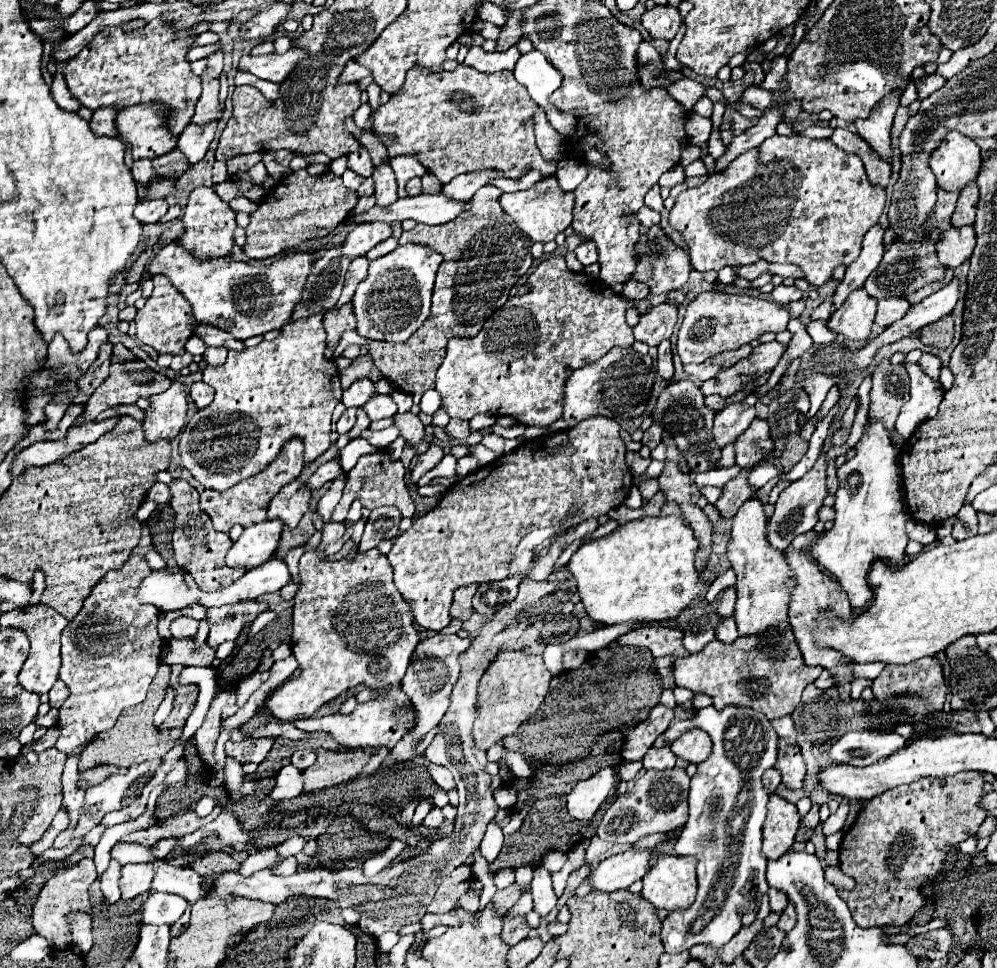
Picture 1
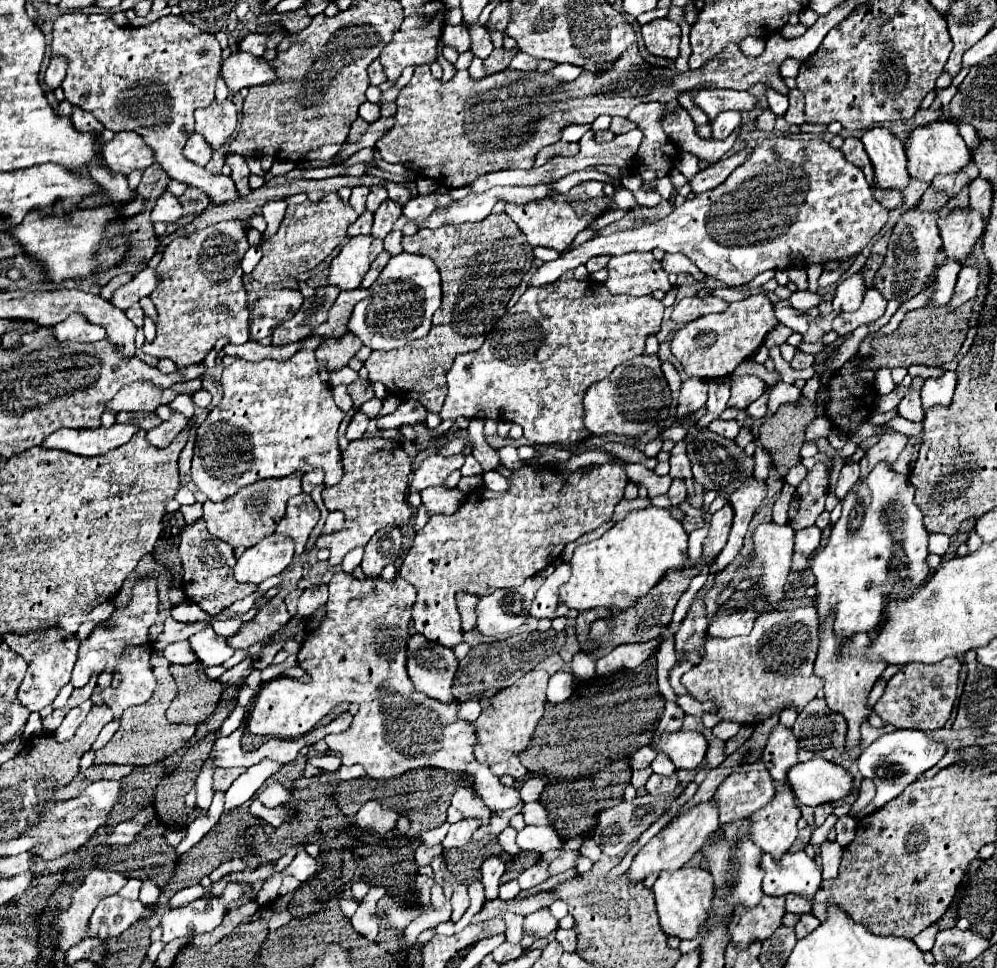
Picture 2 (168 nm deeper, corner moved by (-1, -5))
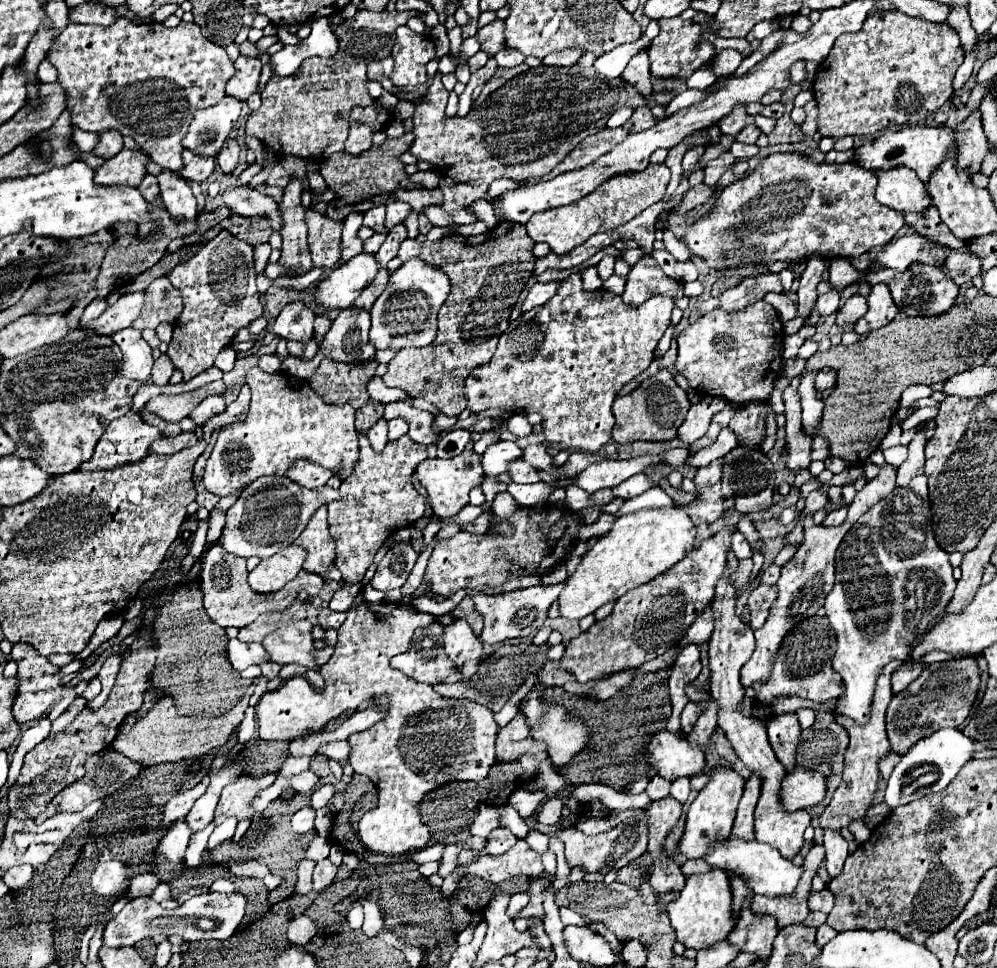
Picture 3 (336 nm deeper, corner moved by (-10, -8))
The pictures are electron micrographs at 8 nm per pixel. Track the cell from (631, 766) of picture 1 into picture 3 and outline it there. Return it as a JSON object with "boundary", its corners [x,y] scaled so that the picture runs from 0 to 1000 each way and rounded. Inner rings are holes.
{"boundary":[[[655,802],[647,818],[651,820],[653,826],[661,826],[661,824],[665,824],[665,822],[671,820],[671,812],[673,812],[671,806],[665,806],[663,802]]]}

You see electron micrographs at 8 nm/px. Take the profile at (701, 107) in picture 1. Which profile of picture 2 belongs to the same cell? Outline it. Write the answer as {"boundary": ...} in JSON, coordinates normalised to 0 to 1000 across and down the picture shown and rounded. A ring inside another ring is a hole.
{"boundary":[[[722,117],[714,127],[714,144],[728,144],[744,127],[742,117]]]}

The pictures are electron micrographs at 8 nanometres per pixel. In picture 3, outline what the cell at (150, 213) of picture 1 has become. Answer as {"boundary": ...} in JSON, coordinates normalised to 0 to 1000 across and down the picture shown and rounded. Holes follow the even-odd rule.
{"boundary":[[[163,176],[159,182],[159,194],[165,217],[178,231],[198,227],[198,207],[192,200],[192,194],[178,180]]]}

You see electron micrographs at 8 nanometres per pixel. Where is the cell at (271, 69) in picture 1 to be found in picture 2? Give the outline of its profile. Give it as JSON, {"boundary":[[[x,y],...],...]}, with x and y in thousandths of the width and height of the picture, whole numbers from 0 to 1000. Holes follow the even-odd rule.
{"boundary":[[[237,53],[229,61],[225,61],[221,77],[233,96],[239,96],[245,90],[275,84],[275,71],[271,71],[271,65],[267,61],[243,53]]]}

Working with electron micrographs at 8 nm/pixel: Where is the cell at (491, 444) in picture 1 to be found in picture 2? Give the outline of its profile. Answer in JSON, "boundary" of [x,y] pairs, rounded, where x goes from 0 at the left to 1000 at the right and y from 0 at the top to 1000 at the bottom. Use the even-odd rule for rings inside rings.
{"boundary":[[[514,460],[512,462],[504,462],[504,464],[499,464],[499,468],[504,472],[504,480],[506,482],[510,482],[514,487],[526,482],[526,476],[520,472],[520,464],[518,462],[514,462]]]}

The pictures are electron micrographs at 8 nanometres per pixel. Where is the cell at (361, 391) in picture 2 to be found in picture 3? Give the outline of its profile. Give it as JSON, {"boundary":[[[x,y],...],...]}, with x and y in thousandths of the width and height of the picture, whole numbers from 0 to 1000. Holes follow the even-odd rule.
{"boundary":[[[366,417],[358,424],[358,444],[368,446],[380,432],[384,432],[384,417]]]}

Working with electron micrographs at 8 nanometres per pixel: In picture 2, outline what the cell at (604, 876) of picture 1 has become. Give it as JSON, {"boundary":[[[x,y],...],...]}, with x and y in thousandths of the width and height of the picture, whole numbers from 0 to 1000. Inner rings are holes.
{"boundary":[[[716,825],[700,830],[696,834],[692,834],[690,838],[686,838],[684,842],[680,842],[674,850],[670,850],[656,867],[652,867],[642,881],[636,885],[630,906],[634,910],[646,910],[650,904],[654,902],[664,902],[664,900],[678,900],[682,896],[686,896],[698,881],[704,879],[704,875],[708,873],[710,865],[722,854],[720,848],[720,830]]]}

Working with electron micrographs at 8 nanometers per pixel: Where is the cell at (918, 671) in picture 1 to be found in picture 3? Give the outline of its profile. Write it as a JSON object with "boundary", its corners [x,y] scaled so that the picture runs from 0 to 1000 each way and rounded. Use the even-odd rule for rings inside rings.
{"boundary":[[[956,680],[930,688],[906,715],[898,717],[890,731],[890,760],[894,775],[908,779],[920,764],[944,754],[962,752],[978,725],[982,713],[982,690],[978,680]]]}

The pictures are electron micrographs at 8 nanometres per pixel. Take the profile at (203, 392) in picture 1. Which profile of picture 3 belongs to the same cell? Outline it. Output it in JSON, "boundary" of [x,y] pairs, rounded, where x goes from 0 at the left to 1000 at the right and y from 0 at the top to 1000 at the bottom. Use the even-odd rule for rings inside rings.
{"boundary":[[[208,409],[194,426],[192,426],[192,432],[196,434],[196,438],[206,438],[214,428],[220,428],[226,424],[226,415],[222,409]]]}

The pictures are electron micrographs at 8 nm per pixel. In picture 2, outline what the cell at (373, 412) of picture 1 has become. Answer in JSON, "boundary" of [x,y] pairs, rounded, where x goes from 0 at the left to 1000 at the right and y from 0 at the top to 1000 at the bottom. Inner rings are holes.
{"boundary":[[[409,412],[409,414],[403,414],[401,420],[391,427],[391,429],[383,429],[377,433],[377,439],[381,443],[399,443],[403,439],[417,439],[417,437],[425,437],[427,435],[427,420],[417,414],[417,412]]]}

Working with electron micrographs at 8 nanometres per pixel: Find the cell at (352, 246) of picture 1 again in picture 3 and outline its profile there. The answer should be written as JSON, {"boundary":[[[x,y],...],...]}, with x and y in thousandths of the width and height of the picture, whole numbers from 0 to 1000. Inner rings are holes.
{"boundary":[[[362,260],[338,275],[332,283],[326,283],[318,295],[316,308],[326,318],[348,318],[360,308],[364,298],[374,291],[378,281],[380,271],[376,269],[376,262]]]}

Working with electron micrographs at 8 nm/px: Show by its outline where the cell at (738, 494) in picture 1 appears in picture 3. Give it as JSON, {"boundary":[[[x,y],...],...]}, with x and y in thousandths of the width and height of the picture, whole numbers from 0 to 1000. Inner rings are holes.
{"boundary":[[[725,543],[719,552],[705,558],[701,566],[691,570],[681,583],[657,599],[625,614],[607,640],[597,643],[589,653],[583,653],[569,665],[563,690],[575,694],[581,705],[593,705],[627,690],[643,688],[665,676],[669,669],[681,665],[717,612],[717,603],[729,585],[729,568],[733,566],[735,550],[735,543]]]}

